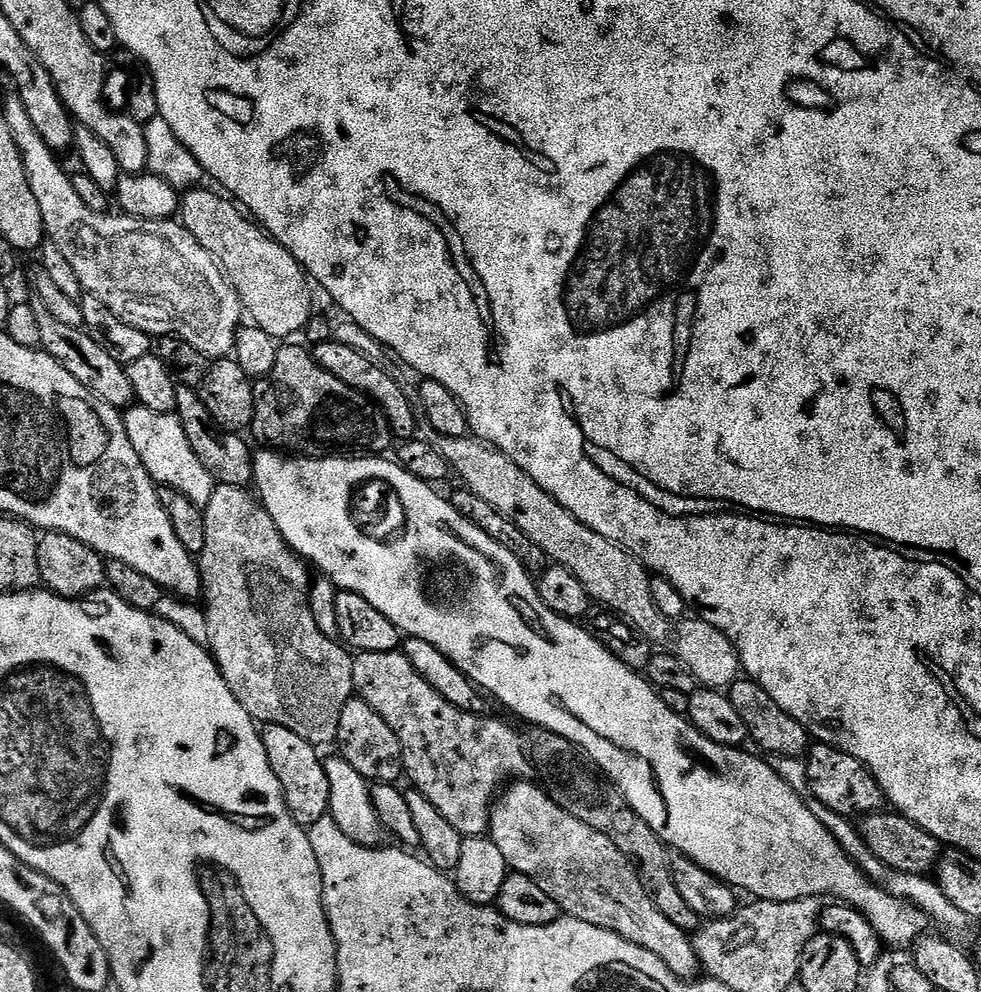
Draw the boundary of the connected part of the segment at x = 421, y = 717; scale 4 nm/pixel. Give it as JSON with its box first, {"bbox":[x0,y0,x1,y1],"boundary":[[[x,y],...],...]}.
{"bbox":[352,651,533,837],"boundary":[[[403,651],[355,653],[352,687],[355,695],[365,700],[370,710],[382,714],[382,722],[398,734],[404,751],[404,776],[412,783],[409,785],[423,794],[434,810],[463,837],[483,837],[502,785],[513,778],[527,777],[527,772],[533,771],[519,731],[516,733],[504,720],[464,712],[446,702],[446,698],[410,666]]]}

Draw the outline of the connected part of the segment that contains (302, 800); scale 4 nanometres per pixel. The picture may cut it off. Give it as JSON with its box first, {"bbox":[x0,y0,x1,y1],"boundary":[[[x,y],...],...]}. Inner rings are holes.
{"bbox":[260,724,330,830],"boundary":[[[266,724],[260,728],[262,746],[266,750],[266,758],[270,762],[270,770],[274,770],[274,778],[278,778],[278,786],[282,786],[282,794],[294,822],[307,830],[318,818],[329,815],[330,778],[326,778],[324,760],[319,756],[317,745],[306,742],[306,738],[294,734],[294,730],[286,730],[286,726]]]}

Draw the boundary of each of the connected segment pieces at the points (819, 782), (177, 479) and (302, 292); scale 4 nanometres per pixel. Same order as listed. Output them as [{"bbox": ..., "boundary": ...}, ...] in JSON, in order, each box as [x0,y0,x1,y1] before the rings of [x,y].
[{"bbox":[803,742,885,818],"boundary":[[[819,742],[813,743],[803,763],[811,799],[822,802],[822,806],[834,810],[834,814],[859,818],[869,816],[872,812],[879,812],[885,807],[885,794],[870,774],[868,767],[858,762],[858,758],[846,754],[841,748]]]},{"bbox":[123,406,216,509],"boundary":[[[139,406],[129,407],[123,418],[126,438],[130,438],[130,446],[134,446],[134,454],[138,454],[142,466],[146,466],[146,474],[150,474],[152,483],[178,490],[178,494],[186,494],[194,506],[204,509],[210,502],[210,494],[214,494],[216,479],[206,466],[202,466],[198,454],[194,454],[180,419],[170,412],[155,412]]]},{"bbox":[180,188,314,338],"boundary":[[[192,188],[181,197],[180,218],[185,228],[203,249],[216,259],[221,272],[228,278],[228,283],[238,294],[243,311],[252,315],[251,323],[266,330],[266,334],[277,338],[292,338],[303,333],[306,322],[314,315],[312,292],[308,289],[309,277],[300,263],[285,250],[277,240],[273,240],[259,224],[253,222],[231,199],[221,193],[214,193],[203,188]]]}]

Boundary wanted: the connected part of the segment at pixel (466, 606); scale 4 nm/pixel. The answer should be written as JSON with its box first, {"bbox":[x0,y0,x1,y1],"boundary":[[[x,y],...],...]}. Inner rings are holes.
{"bbox":[252,450,930,946],"boundary":[[[260,450],[260,453],[258,451],[255,453],[252,462],[252,478],[260,503],[270,514],[270,518],[274,518],[274,526],[278,526],[289,548],[296,552],[301,560],[307,562],[313,569],[320,568],[316,570],[330,577],[337,589],[362,594],[362,598],[366,598],[366,602],[370,602],[374,610],[386,614],[386,618],[390,618],[390,622],[394,622],[394,626],[398,626],[405,637],[422,638],[430,642],[430,646],[442,650],[442,654],[446,654],[446,658],[450,658],[450,662],[454,662],[454,666],[458,666],[458,670],[462,670],[462,674],[468,677],[477,689],[485,693],[488,691],[498,703],[505,704],[514,715],[529,720],[527,722],[529,725],[545,728],[547,732],[552,732],[556,736],[566,738],[571,744],[575,744],[577,749],[611,783],[615,784],[618,791],[626,798],[628,805],[638,814],[638,818],[642,818],[642,822],[646,822],[646,826],[650,826],[650,830],[654,830],[654,834],[658,834],[660,841],[668,845],[669,849],[675,850],[681,856],[689,856],[694,863],[702,866],[709,874],[717,876],[721,882],[741,893],[742,891],[749,892],[749,897],[752,898],[797,900],[814,896],[831,898],[841,904],[848,904],[851,908],[857,908],[867,918],[870,926],[874,926],[874,930],[880,935],[885,945],[908,944],[912,946],[925,935],[927,928],[924,927],[929,927],[930,924],[928,917],[918,911],[914,905],[907,904],[905,900],[899,900],[898,897],[885,892],[879,884],[869,880],[864,871],[844,853],[842,846],[834,838],[834,834],[830,834],[830,830],[826,830],[826,826],[822,826],[822,822],[814,818],[814,814],[808,809],[808,800],[795,793],[791,786],[771,768],[767,759],[745,752],[743,747],[718,746],[710,742],[710,738],[703,736],[693,724],[689,724],[685,717],[674,714],[674,710],[670,710],[666,707],[666,702],[662,702],[659,691],[639,671],[627,668],[625,664],[618,662],[618,658],[614,658],[614,654],[610,654],[598,642],[594,642],[594,638],[590,638],[590,634],[579,623],[554,614],[554,610],[550,610],[546,602],[542,602],[540,589],[534,583],[533,577],[529,576],[528,571],[520,565],[518,558],[510,554],[510,550],[498,546],[494,538],[478,530],[478,526],[474,526],[458,510],[454,510],[451,499],[444,497],[443,500],[436,493],[437,489],[433,485],[426,483],[425,480],[414,478],[414,474],[410,474],[403,466],[396,463],[395,459],[345,458],[343,455],[331,458],[293,458],[291,455],[281,454],[276,450]],[[359,484],[360,505],[352,508],[352,499],[356,496],[356,487]]]}

